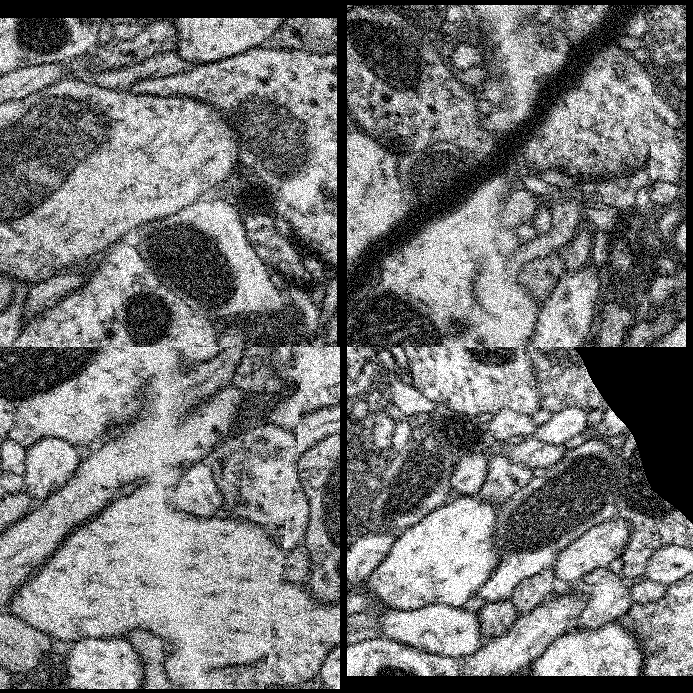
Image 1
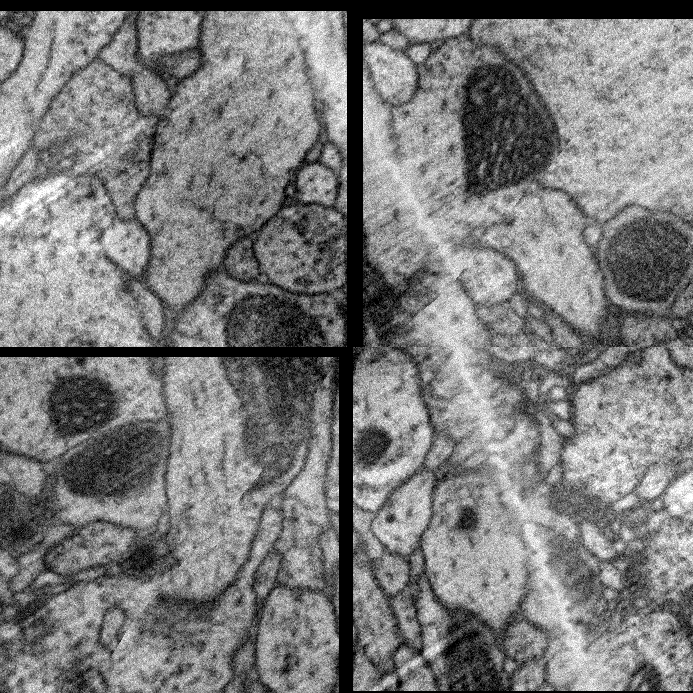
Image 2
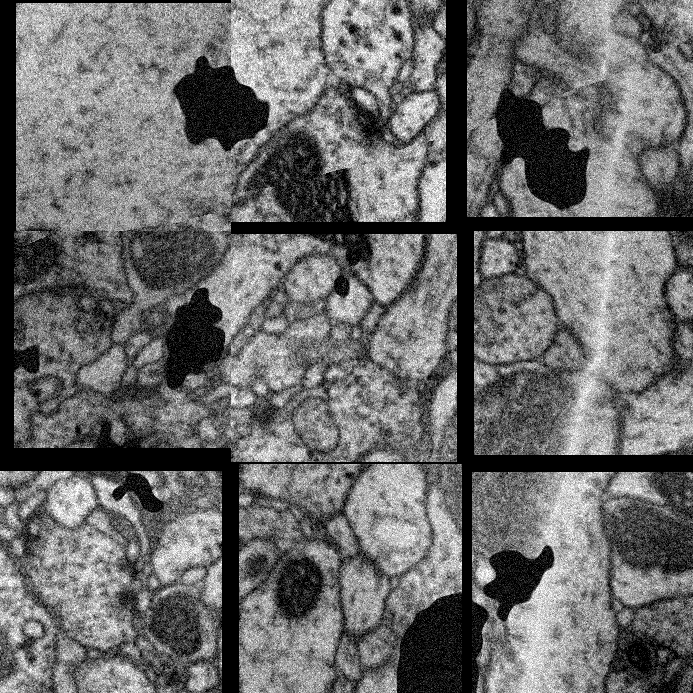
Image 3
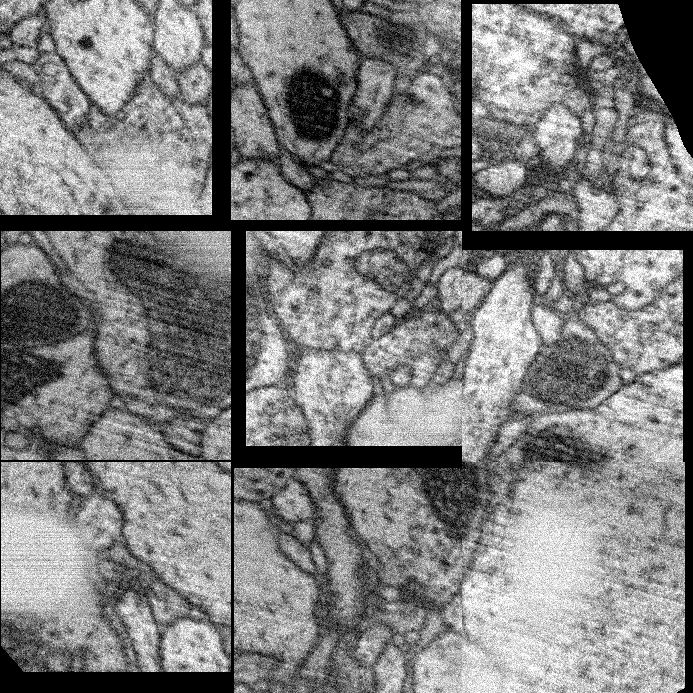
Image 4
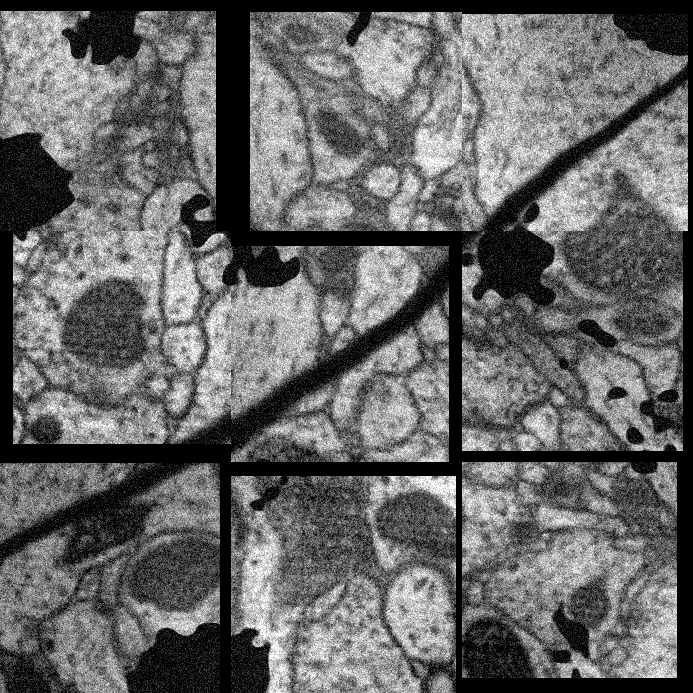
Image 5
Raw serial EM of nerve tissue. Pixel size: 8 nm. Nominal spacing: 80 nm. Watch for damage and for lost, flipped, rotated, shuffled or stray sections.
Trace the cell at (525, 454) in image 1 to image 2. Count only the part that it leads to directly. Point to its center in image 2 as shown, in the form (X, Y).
(528, 675)

